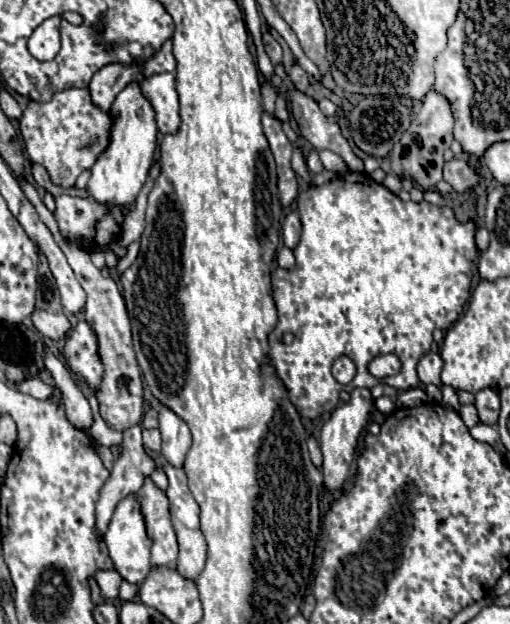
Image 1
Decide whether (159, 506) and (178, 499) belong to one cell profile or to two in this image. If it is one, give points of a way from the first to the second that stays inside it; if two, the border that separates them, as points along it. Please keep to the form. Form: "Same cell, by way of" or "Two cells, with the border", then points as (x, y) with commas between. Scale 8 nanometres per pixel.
Two cells, with the border (166, 491), (167, 498), (169, 499), (171, 522), (173, 528), (175, 529), (176, 539), (178, 542), (178, 556), (176, 561), (176, 569)

